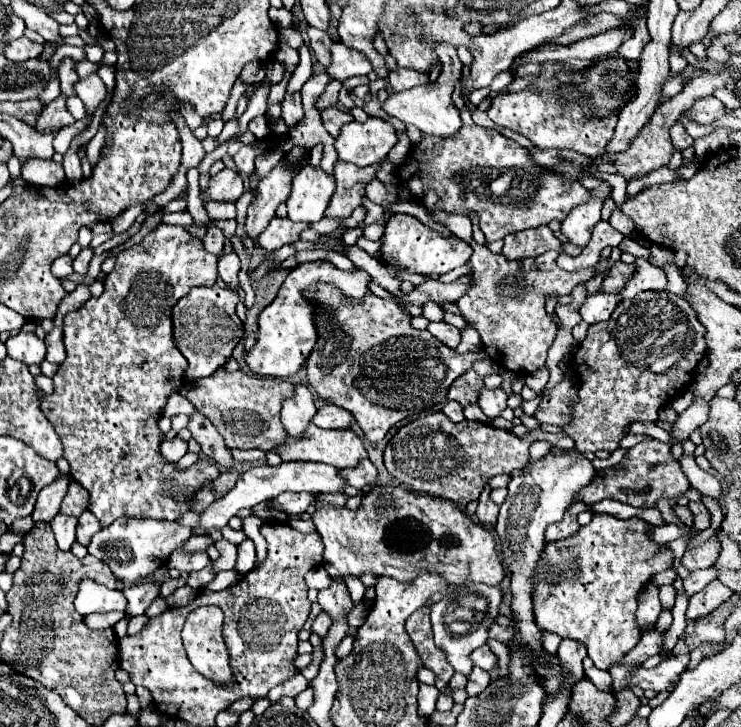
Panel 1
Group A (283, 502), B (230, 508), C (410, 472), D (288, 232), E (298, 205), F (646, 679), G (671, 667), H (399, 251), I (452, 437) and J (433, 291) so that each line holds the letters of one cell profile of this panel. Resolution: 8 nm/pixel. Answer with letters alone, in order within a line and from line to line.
A
B
C I
D
E
F G
H
J

